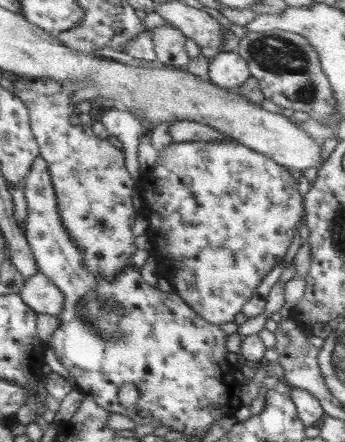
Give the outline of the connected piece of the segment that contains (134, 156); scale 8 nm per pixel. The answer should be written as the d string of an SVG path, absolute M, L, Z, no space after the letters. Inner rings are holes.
M104 108L100 114L100 122L106 128L110 138L116 138L124 148L124 170L132 176L140 176L138 172L138 144L144 138L144 124L132 112L124 108Z

